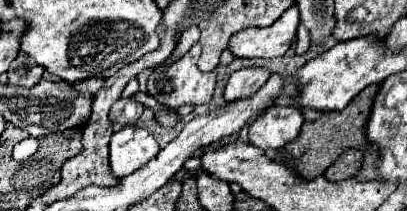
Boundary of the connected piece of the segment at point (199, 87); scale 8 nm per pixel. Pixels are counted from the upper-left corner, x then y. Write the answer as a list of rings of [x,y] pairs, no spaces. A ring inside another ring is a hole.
[[[195,43],[179,61],[175,61],[173,65],[169,67],[155,67],[149,75],[149,83],[147,83],[147,91],[151,97],[155,97],[161,105],[169,107],[169,109],[177,109],[181,105],[187,105],[187,103],[193,103],[193,105],[203,105],[203,103],[209,103],[211,97],[213,97],[213,91],[215,91],[215,83],[217,83],[217,73],[211,71],[211,73],[201,73],[197,69],[197,59],[201,55],[201,45]]]

